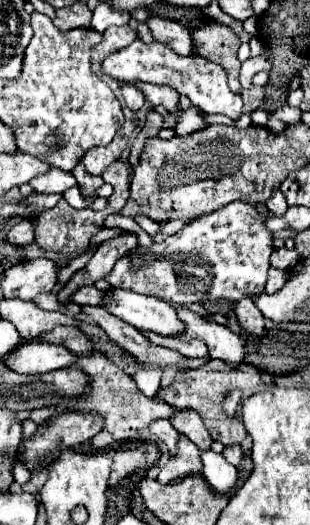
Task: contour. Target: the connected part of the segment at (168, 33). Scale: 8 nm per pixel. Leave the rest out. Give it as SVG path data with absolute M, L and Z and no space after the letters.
M150 17L146 25L150 25L150 31L156 41L172 45L172 49L176 49L176 53L180 53L180 55L194 53L196 43L192 39L192 33L184 25L170 21L170 19L160 19L160 17Z

